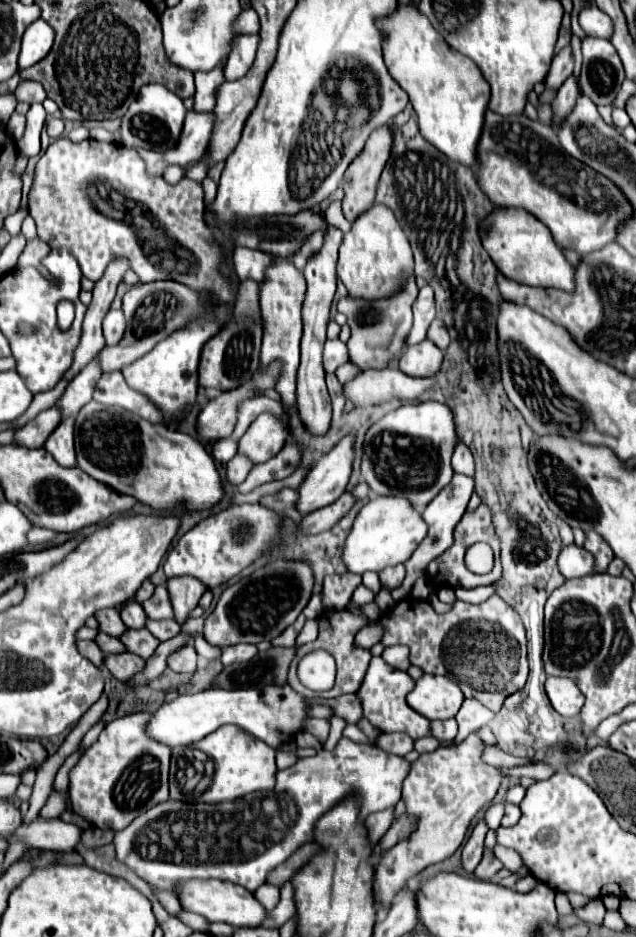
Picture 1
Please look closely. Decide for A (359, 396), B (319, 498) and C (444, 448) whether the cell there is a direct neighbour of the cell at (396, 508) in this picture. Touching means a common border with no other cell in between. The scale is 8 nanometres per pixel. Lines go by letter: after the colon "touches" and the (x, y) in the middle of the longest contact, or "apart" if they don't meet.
A: apart
B: apart
C: touches (399, 496)

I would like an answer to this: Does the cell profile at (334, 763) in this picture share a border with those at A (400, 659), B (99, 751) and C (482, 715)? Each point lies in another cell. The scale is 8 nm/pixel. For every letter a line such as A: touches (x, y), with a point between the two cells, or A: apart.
A: apart
B: touches (141, 814)
C: apart

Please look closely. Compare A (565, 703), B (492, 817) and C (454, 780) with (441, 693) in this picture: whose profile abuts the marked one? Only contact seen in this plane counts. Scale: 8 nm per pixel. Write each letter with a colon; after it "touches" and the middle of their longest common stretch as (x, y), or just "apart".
A: apart
B: apart
C: apart

